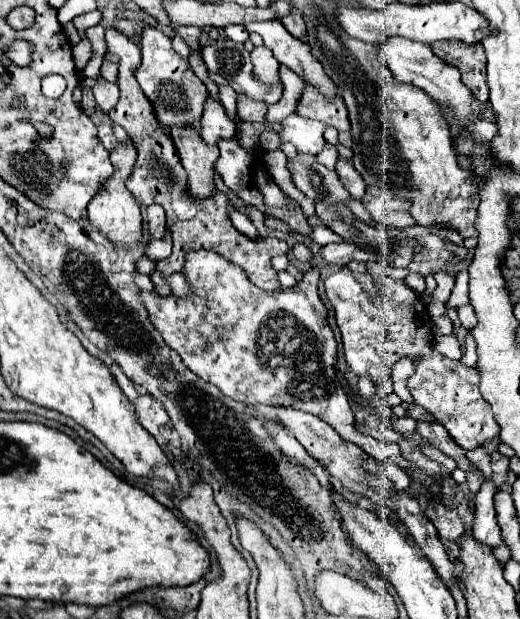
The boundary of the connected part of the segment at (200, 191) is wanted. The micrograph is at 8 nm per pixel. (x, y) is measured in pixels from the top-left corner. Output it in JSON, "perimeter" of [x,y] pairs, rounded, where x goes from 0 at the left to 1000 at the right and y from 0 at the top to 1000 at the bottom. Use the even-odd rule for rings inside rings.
{"perimeter":[[[333,205],[333,234],[340,237],[348,267],[360,276],[360,309],[371,321],[413,315],[413,260],[421,241],[398,234],[375,205]]]}

